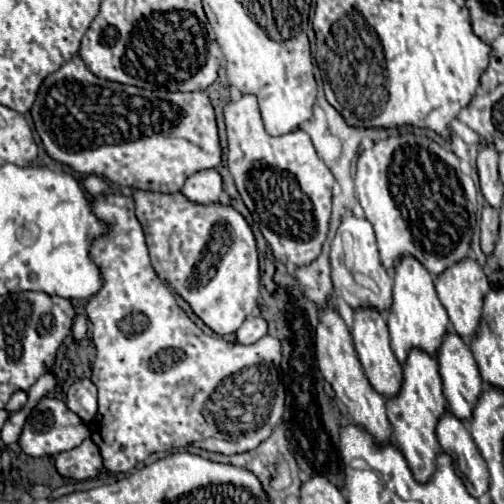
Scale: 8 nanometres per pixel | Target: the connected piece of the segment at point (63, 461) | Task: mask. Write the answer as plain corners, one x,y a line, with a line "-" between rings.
88,438
80,446
68,452
60,452
56,456
56,470
60,476
72,480
94,478
102,470
102,456
98,446

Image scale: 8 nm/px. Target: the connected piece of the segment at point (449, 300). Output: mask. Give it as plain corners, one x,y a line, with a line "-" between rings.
464,260
464,264
456,264
456,268
448,268
448,272
444,272
444,276
436,278
436,292
438,292
442,306
446,308
448,316
450,316
452,330
456,334
460,334
464,340
470,340
472,336
478,334
480,312
482,312
486,288
490,288
490,284
484,274
484,268
474,260

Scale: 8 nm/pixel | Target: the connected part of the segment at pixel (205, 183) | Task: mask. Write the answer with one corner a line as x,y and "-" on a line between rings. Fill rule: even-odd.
208,170
208,172
196,172
196,176
190,176
182,188
182,194
194,202
208,206
212,202
224,200
224,190
222,190
222,178
218,170

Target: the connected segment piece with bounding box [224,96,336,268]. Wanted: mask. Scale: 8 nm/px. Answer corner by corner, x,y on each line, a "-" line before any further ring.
242,96
238,102
230,102
224,110
226,130
228,130
228,168
234,176
236,188
248,206
252,218
258,222
260,232
264,234
266,242
272,248
274,258
280,264
294,264
296,268
308,266
314,262
320,252
322,244
330,230
330,216
332,216
332,186
334,176
328,166
318,158
310,136
304,130
290,132
288,136
272,138
266,134
258,104
254,96

